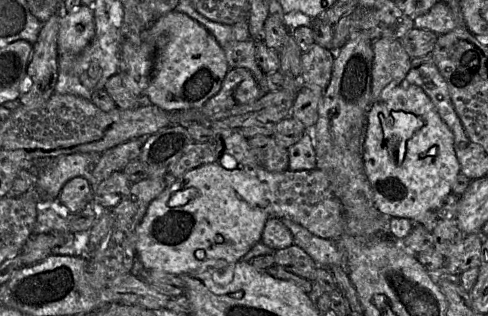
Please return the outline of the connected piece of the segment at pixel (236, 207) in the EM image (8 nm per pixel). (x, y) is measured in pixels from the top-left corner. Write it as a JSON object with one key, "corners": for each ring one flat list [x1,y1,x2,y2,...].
{"corners":[[213,162,192,169,178,178,173,178,170,173,166,176,166,180,168,184,166,189,150,203,136,231,136,256,139,258,146,271,158,270,183,276,193,272,202,272,207,269,221,270,242,261,242,258,249,252,252,246,261,241,265,223,272,216,269,216,267,212,269,202,265,198,264,187,256,177,250,177,238,167,226,169]]}

